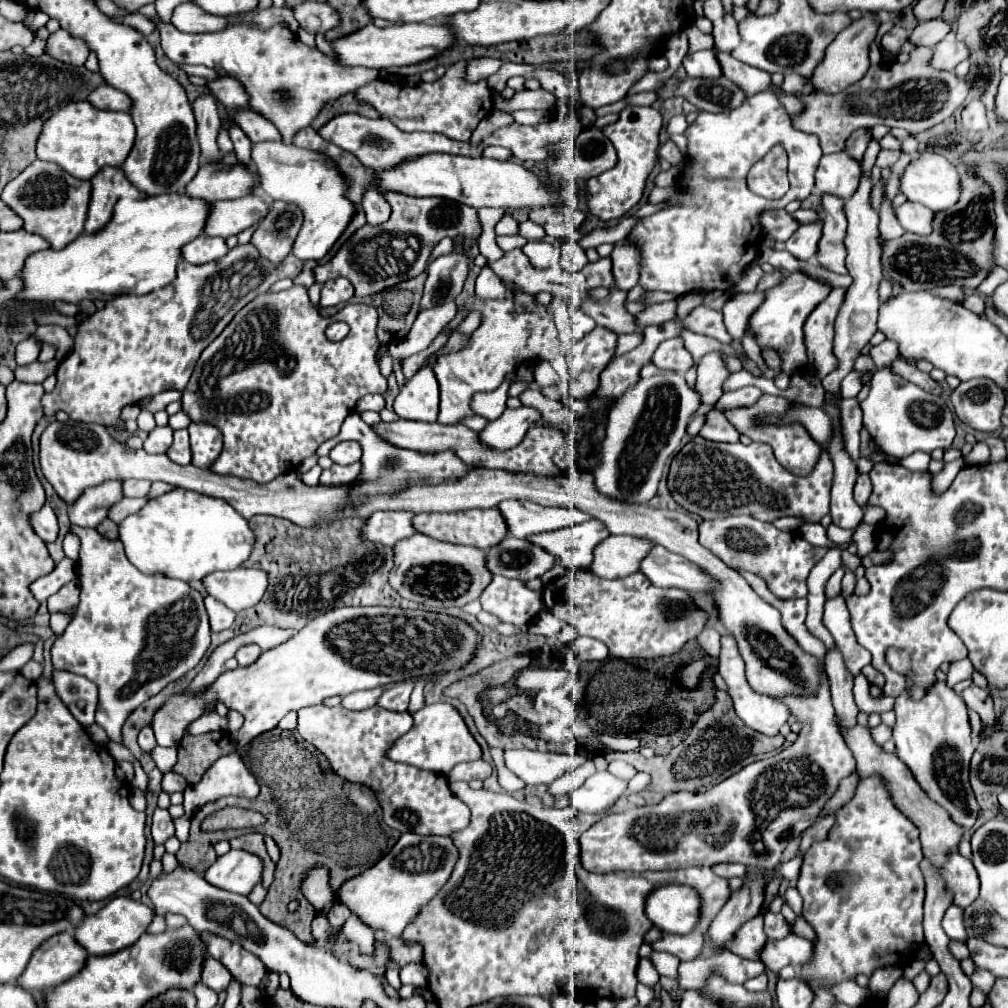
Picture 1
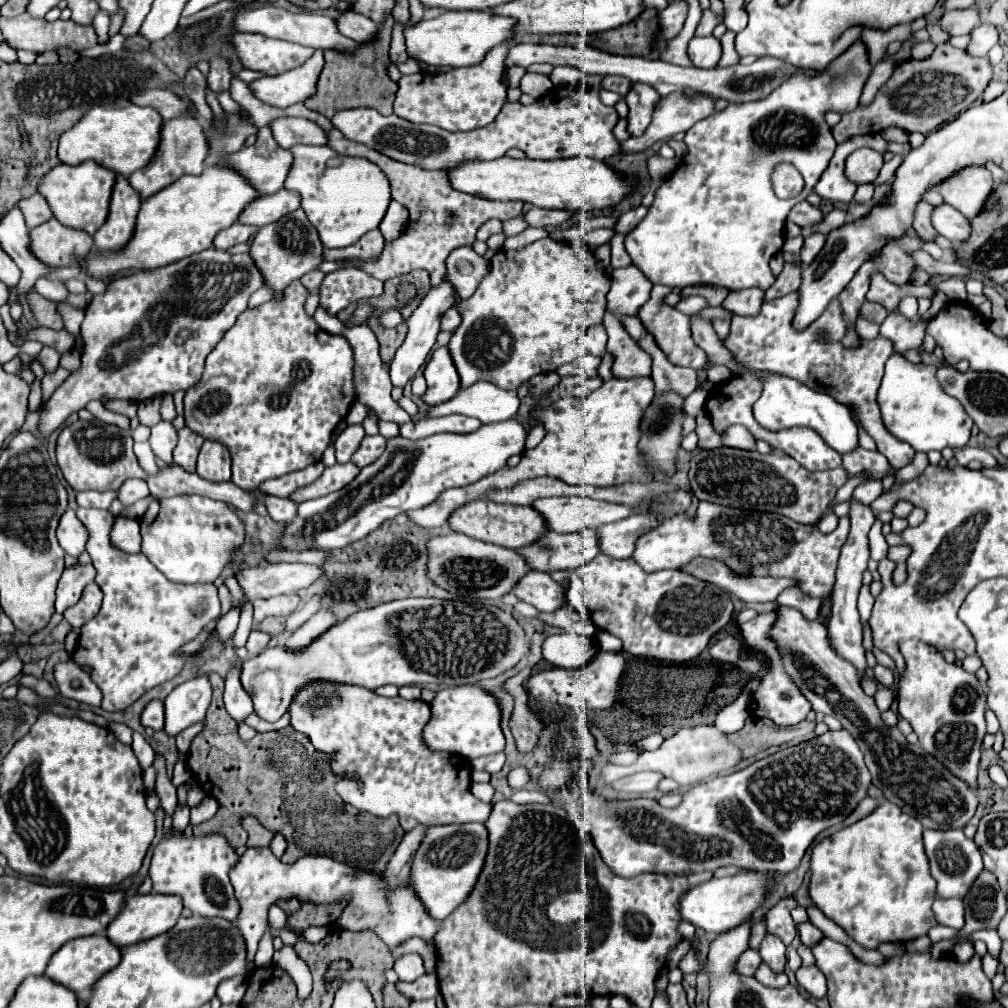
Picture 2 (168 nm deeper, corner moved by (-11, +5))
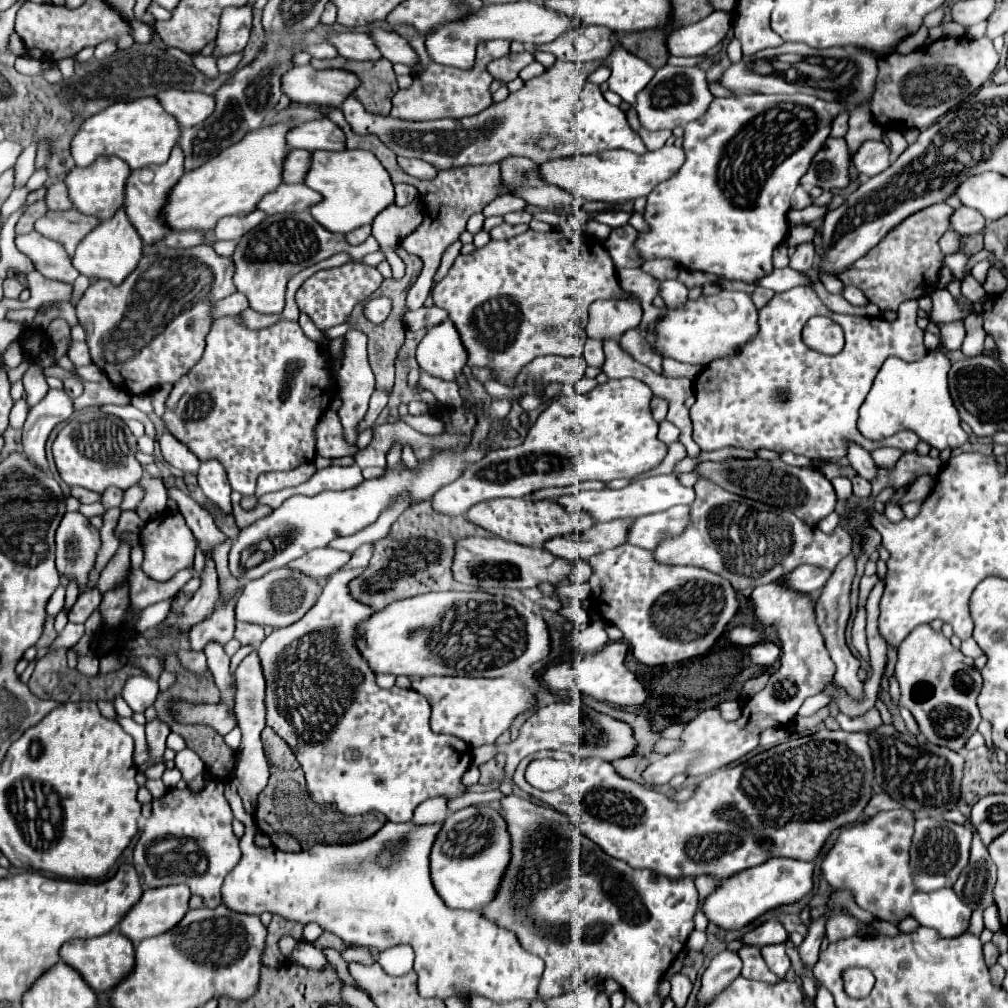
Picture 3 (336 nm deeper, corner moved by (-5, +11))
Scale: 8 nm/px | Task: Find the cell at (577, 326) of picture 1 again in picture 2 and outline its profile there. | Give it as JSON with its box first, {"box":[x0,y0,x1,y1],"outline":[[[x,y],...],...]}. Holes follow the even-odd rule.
{"box":[580,325,606,357],"outline":[[[596,325],[596,327],[588,329],[586,335],[582,337],[580,345],[588,353],[592,353],[594,357],[604,357],[604,353],[606,353],[606,331],[604,331],[604,327]]]}

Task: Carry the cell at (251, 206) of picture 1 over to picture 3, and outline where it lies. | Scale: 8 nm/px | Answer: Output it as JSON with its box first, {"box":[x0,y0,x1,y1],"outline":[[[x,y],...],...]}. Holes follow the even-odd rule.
{"box":[256,183,318,215],"outline":[[[282,183],[276,191],[268,193],[262,197],[262,201],[256,205],[256,209],[264,211],[266,215],[276,215],[276,213],[294,213],[294,211],[304,211],[310,205],[318,201],[318,193],[308,189],[306,185],[286,185]]]}

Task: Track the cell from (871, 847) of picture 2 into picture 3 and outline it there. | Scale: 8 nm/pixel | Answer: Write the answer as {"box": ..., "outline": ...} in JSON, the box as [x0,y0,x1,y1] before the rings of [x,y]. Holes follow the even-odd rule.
{"box":[822,809,916,925],"outline":[[[892,809],[880,811],[852,827],[844,827],[836,843],[822,857],[822,875],[830,885],[830,891],[850,891],[854,903],[880,921],[898,925],[906,919],[910,915],[910,897],[916,893],[910,871],[914,821],[912,811]]]}

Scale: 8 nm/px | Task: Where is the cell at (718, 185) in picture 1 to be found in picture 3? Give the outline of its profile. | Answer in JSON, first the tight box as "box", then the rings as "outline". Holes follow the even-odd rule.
{"box":[634,93,846,285],"outline":[[[794,93],[794,95],[730,95],[726,99],[714,99],[710,103],[710,109],[696,121],[690,121],[684,127],[684,153],[686,153],[686,161],[684,165],[678,169],[676,175],[672,175],[670,179],[658,183],[652,193],[648,195],[648,203],[646,203],[646,211],[644,211],[644,219],[650,225],[650,233],[638,233],[638,239],[634,243],[638,255],[642,259],[674,259],[678,263],[682,263],[684,269],[688,271],[704,271],[704,273],[712,273],[718,275],[722,279],[728,281],[742,281],[748,285],[758,285],[762,277],[772,273],[772,251],[784,241],[786,233],[788,233],[788,221],[786,221],[786,213],[790,209],[790,197],[794,193],[794,189],[800,185],[800,179],[806,175],[808,167],[810,167],[810,159],[822,149],[824,141],[830,135],[830,121],[844,111],[846,105],[836,101],[834,107],[814,107],[814,97],[806,95],[806,93]]]}

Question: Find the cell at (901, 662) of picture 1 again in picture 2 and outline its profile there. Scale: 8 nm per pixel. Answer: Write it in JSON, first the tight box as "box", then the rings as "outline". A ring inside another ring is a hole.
{"box":[898,641,986,789],"outline":[[[900,641],[900,651],[906,659],[906,671],[898,681],[898,713],[910,721],[924,751],[976,789],[980,745],[986,735],[984,685],[974,673],[948,663],[936,647],[924,641]]]}

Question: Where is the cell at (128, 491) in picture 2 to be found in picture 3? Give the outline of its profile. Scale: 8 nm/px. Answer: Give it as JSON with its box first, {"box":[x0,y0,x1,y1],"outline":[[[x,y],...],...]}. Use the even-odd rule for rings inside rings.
{"box":[102,487,124,509],"outline":[[[108,487],[104,493],[102,493],[102,503],[106,509],[110,507],[118,507],[124,499],[124,491],[118,489],[118,487]]]}

